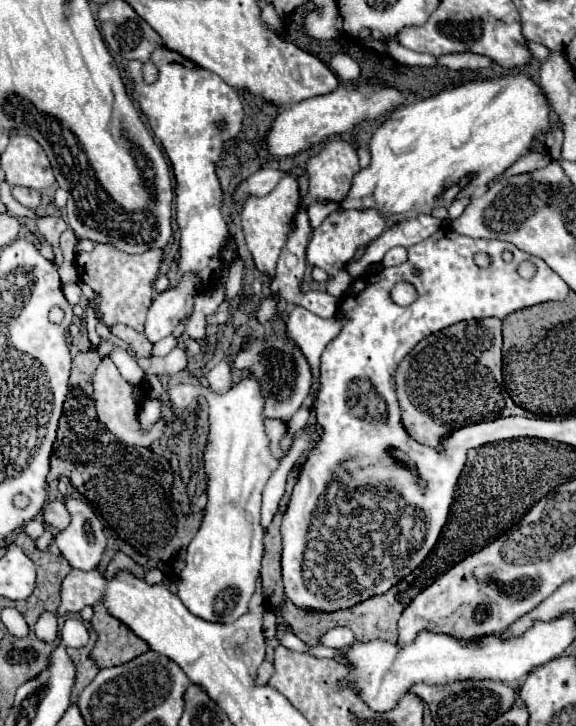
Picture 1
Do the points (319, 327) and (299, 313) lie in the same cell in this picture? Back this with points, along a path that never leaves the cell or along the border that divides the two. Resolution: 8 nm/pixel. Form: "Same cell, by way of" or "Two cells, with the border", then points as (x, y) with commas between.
Same cell, by way of (303, 330)

